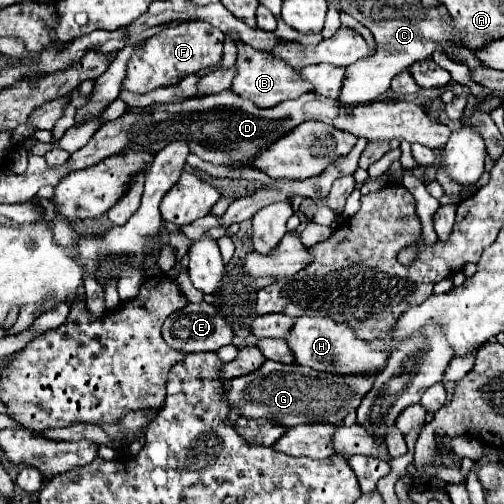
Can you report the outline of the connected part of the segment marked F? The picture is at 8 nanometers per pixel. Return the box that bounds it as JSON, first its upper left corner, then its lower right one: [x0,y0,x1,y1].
[122,21,224,95]

